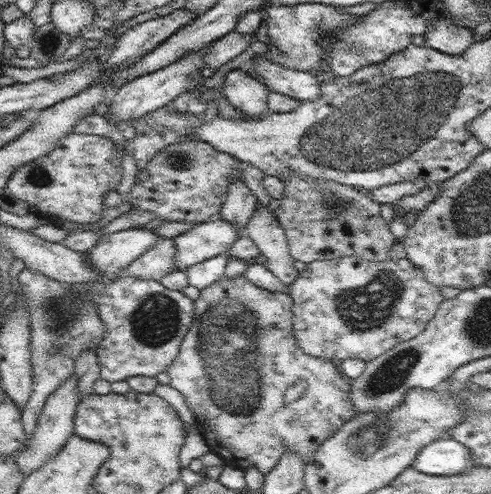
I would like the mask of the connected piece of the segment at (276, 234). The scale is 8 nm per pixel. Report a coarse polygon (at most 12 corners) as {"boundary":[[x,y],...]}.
{"boundary":[[274,206],[256,208],[245,227],[284,284],[298,276]]}

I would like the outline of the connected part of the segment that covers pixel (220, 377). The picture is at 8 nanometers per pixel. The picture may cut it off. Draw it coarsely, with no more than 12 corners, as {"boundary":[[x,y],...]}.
{"boundary":[[244,274],[194,300],[170,387],[212,452],[304,464],[356,410],[294,304]]}

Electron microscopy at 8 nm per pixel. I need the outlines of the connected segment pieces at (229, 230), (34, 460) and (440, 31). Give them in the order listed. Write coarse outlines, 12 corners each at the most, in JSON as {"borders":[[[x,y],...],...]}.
{"borders":[[[224,218],[176,236],[176,268],[227,251],[239,238]],[[72,374],[46,399],[19,450],[22,474],[42,468],[74,434]],[[436,20],[424,40],[434,50],[460,56],[474,31]]]}

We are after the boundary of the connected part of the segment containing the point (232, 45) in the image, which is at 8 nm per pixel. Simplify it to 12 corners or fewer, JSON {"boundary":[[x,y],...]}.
{"boundary":[[228,32],[206,48],[205,67],[217,70],[242,54],[255,35]]}

